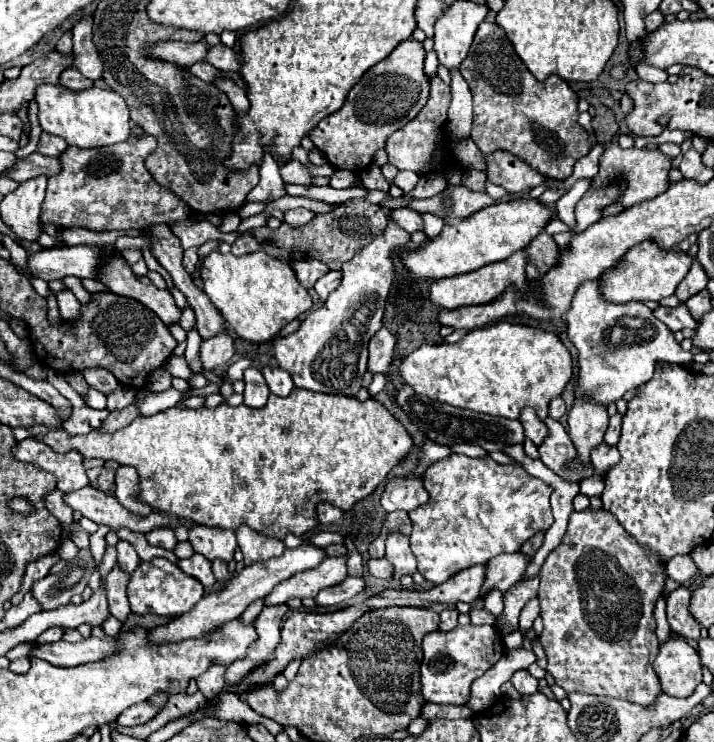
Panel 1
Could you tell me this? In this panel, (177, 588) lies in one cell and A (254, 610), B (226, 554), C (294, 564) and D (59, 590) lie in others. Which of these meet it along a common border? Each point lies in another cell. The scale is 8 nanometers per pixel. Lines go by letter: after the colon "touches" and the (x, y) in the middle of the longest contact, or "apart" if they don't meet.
A: apart
B: apart
C: touches (193, 606)
D: apart

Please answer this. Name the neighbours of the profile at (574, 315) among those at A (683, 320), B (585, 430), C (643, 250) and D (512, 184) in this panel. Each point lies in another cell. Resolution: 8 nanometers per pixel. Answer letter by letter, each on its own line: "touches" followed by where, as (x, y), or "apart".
A: touches (662, 321)
B: touches (592, 401)
C: touches (615, 302)
D: apart

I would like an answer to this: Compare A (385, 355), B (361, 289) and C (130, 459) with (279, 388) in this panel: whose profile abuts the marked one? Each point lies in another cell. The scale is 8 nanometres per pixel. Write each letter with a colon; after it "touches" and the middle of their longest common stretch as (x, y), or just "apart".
A: apart
B: touches (288, 374)
C: touches (282, 396)

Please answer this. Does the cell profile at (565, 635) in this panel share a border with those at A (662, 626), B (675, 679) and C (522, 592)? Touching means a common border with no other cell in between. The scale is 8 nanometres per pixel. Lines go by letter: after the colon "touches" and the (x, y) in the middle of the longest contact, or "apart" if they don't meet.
A: touches (655, 620)
B: touches (656, 671)
C: touches (538, 585)

